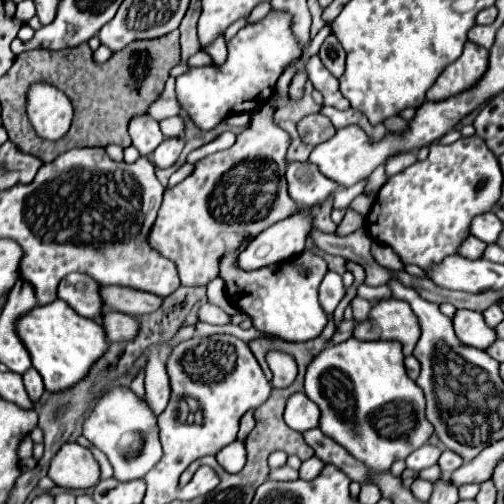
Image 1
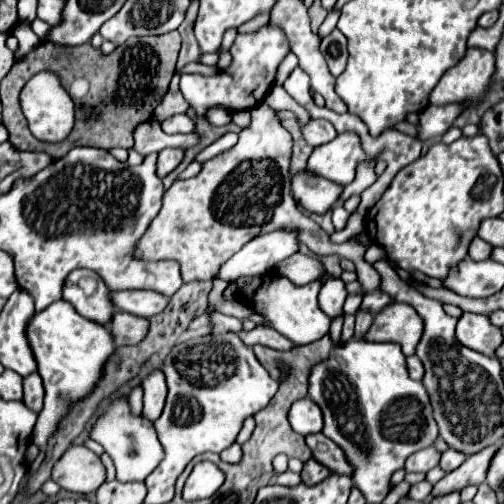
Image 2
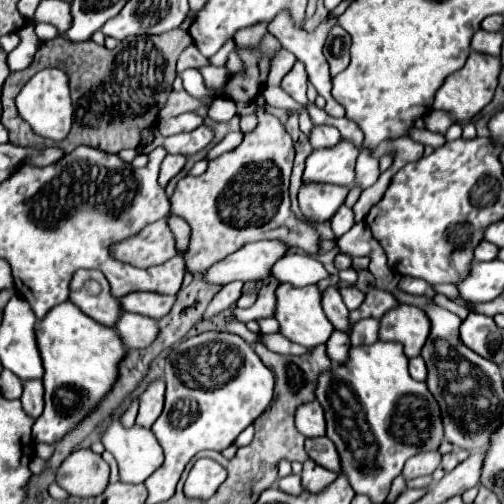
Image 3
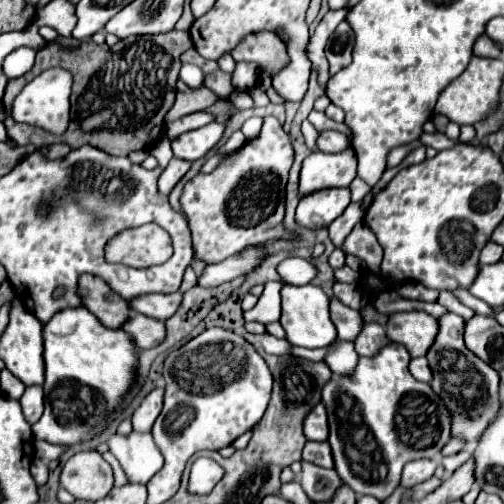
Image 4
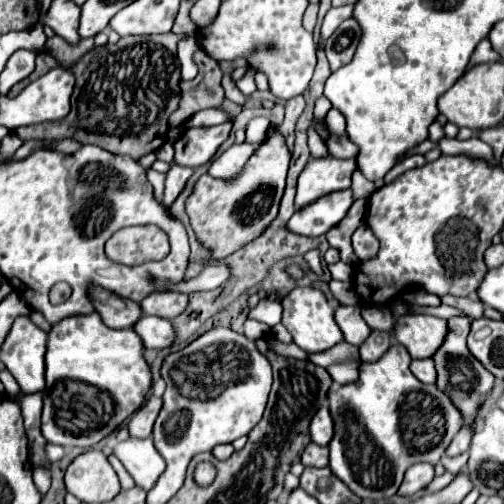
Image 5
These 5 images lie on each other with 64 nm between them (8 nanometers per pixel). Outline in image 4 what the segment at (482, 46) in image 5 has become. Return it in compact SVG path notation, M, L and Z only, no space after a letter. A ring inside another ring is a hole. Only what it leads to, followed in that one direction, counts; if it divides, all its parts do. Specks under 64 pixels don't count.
M484 34L474 44L474 56L478 56L478 58L498 58L500 56L500 48L496 48L496 44Z

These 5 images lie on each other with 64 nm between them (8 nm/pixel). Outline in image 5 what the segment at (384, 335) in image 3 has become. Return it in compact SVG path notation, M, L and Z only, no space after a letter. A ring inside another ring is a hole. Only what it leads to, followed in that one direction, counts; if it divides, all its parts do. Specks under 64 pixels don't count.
M408 314L396 320L394 336L412 358L432 358L444 344L448 322L428 314Z

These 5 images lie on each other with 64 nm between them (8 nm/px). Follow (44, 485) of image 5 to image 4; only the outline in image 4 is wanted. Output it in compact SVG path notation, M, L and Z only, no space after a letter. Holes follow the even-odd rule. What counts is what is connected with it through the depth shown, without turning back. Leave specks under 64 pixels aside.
M34 458L31 462L30 472L38 486L43 486L49 477L49 469L39 458Z

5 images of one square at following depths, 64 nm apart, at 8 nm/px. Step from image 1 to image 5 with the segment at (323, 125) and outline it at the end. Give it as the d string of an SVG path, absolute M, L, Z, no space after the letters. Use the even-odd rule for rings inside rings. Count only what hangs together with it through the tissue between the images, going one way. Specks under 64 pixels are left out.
M332 134L332 140L328 140L328 150L332 156L340 158L340 160L356 160L358 158L358 146L352 144L346 136L334 136Z

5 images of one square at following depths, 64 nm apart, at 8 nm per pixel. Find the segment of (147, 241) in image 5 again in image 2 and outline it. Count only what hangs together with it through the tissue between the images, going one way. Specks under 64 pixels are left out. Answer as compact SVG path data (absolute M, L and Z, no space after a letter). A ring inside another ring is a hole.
M266 104L250 110L252 122L240 132L234 148L218 154L202 164L202 172L190 180L176 180L164 194L164 206L152 220L144 236L134 246L134 256L140 260L176 260L180 262L184 282L210 280L216 268L236 254L256 236L288 230L298 232L298 242L308 246L316 256L338 254L356 264L358 282L366 292L380 286L378 272L364 262L366 248L354 240L330 244L328 234L308 216L300 214L290 192L290 158L292 136L280 124L276 112Z

